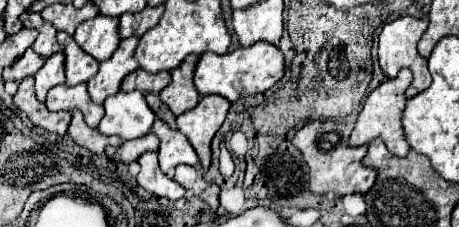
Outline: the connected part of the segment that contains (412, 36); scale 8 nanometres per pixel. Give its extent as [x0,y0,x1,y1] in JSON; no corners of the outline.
[377,16,431,98]

